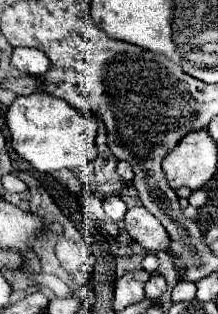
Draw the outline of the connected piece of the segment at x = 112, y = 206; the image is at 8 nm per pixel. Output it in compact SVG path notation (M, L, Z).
M110 195L110 197L104 199L104 213L106 213L112 221L120 223L120 221L124 219L126 211L128 211L128 207L126 207L126 203L124 203L118 195Z

